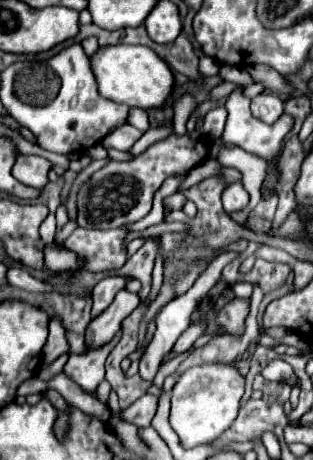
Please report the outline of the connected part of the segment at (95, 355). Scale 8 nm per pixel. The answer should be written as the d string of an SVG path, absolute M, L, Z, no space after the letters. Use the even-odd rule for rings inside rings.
M122 330L116 334L112 343L108 343L102 349L96 349L96 351L90 351L90 353L86 351L86 353L80 353L76 357L70 355L68 361L66 361L66 365L64 365L64 369L62 369L64 375L70 377L82 389L94 391L98 387L98 383L104 379L104 361L106 361L106 357L108 357L110 351L120 340L121 335Z

